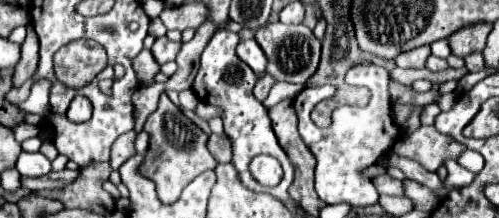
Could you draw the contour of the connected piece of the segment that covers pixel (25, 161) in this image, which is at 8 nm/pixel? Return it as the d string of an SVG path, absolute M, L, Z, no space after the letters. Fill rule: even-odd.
M22 151L18 161L16 161L16 169L20 171L20 175L40 177L40 175L50 173L52 165L42 153L26 153L26 151Z

